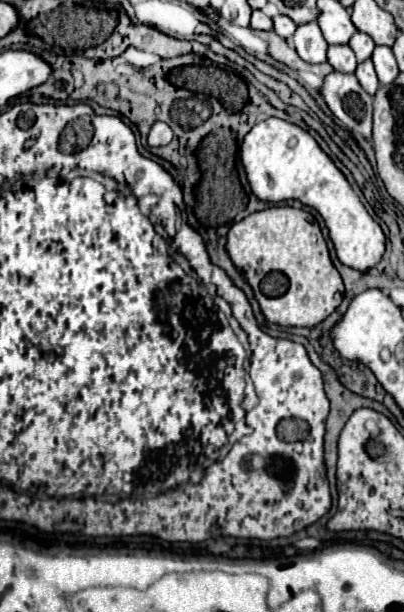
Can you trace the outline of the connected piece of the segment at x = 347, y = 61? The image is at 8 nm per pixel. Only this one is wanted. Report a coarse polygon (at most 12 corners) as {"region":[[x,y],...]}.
{"region":[[329,46],[327,62],[339,72],[355,72],[353,50]]}

